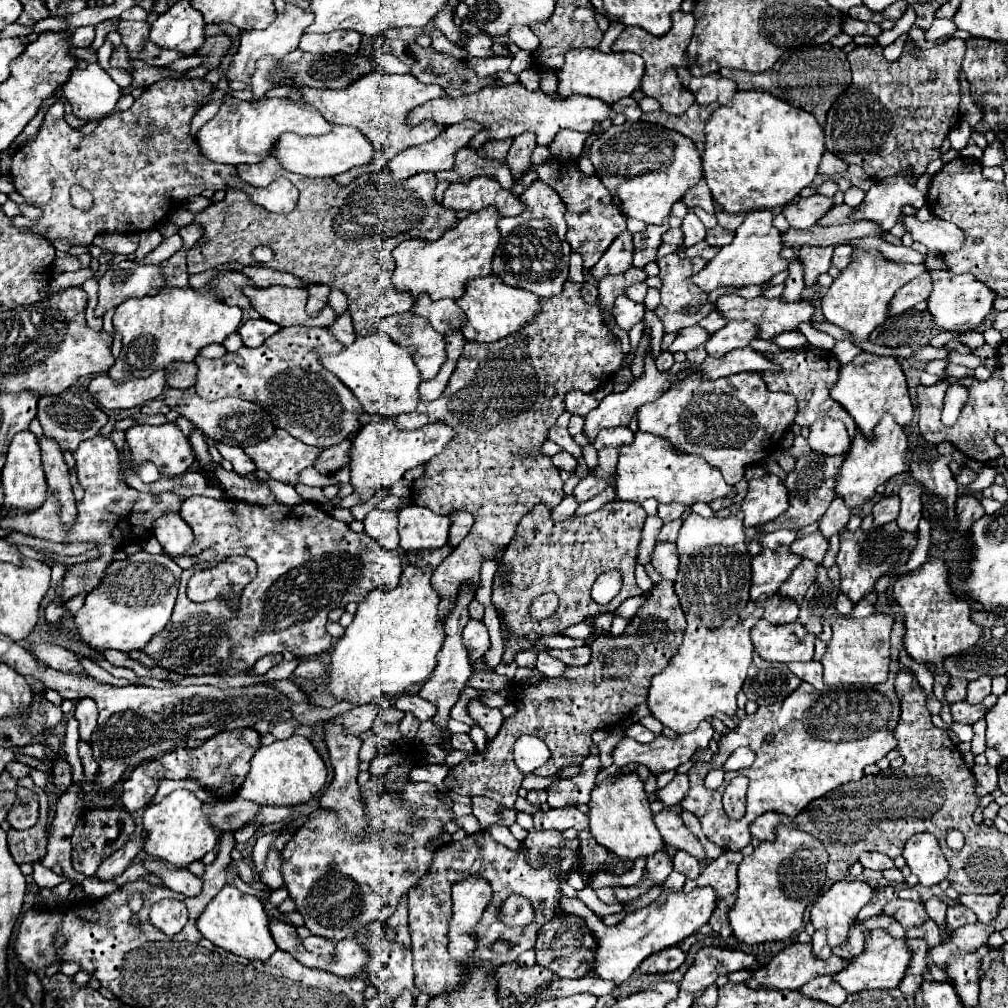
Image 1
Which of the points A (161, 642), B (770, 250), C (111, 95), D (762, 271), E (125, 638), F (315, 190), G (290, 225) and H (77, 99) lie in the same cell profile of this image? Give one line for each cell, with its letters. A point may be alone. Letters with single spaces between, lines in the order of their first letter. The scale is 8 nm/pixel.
A
B D
C H
E
F G

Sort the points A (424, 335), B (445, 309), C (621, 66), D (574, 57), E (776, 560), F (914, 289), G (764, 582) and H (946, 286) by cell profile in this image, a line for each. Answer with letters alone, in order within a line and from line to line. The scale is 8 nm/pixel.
A
B
C D
E G
F
H

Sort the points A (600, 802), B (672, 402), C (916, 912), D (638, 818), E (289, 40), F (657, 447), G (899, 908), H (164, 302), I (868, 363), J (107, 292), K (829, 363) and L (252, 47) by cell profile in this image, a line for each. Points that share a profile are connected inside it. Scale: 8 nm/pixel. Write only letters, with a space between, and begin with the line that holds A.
A D
B
C G
E L
F
H
I
J
K

